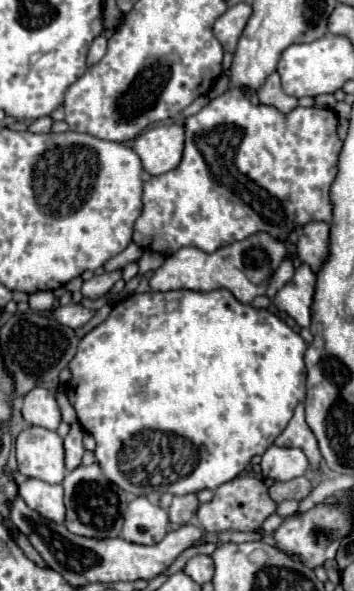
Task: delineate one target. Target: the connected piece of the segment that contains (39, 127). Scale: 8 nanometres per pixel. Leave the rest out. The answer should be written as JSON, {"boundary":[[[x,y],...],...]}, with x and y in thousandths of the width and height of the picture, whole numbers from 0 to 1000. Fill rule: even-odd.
{"boundary":[[[119,198],[119,201],[102,201],[102,205],[90,205],[85,208],[85,222],[90,225],[141,225],[141,218],[147,218],[147,198]]]}

